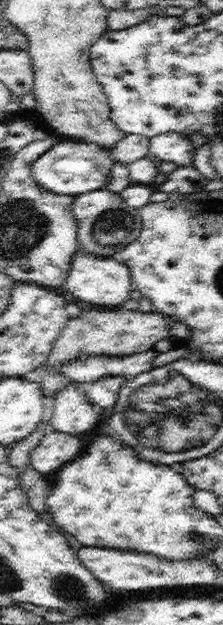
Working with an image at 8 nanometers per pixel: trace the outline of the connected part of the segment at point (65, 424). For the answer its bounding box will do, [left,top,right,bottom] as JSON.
[51,381,101,436]

